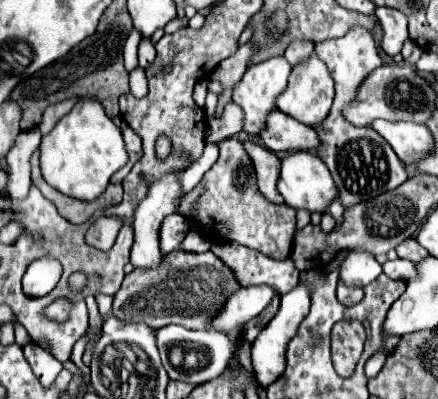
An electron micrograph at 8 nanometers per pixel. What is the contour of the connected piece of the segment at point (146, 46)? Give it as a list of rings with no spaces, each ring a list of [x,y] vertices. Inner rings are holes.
[[[144,38],[140,41],[138,54],[140,54],[140,66],[142,66],[142,68],[150,66],[150,62],[152,62],[154,56],[156,56],[156,50],[154,50],[154,44],[152,44],[150,38]]]

